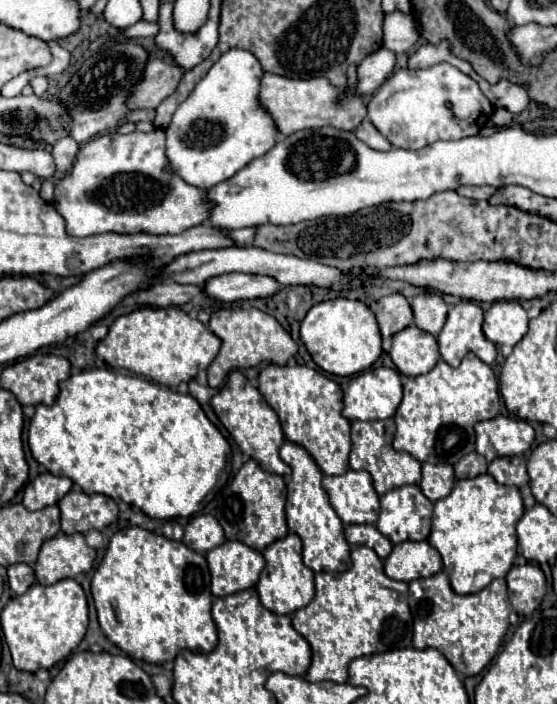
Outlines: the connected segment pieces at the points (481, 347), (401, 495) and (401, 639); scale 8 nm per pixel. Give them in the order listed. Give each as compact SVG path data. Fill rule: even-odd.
M461 300L457 306L449 310L447 322L443 330L437 334L437 344L441 358L451 368L457 368L467 352L473 352L485 364L491 364L495 360L495 344L483 336L481 324L483 310L477 302Z
M401 486L381 496L381 514L377 520L377 530L393 544L401 544L405 540L427 540L431 528L431 514L433 502L423 496L419 486Z
M367 546L353 548L351 560L353 566L347 572L315 574L313 600L291 616L293 628L305 636L313 650L313 662L305 676L309 682L347 682L351 660L411 646L413 620L407 604L407 584L385 576L381 558Z

